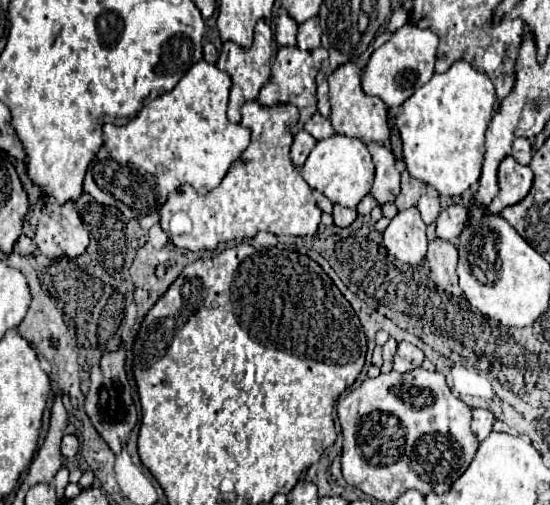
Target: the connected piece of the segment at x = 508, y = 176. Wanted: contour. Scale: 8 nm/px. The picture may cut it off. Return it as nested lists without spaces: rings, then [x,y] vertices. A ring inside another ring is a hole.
[[[507,156],[499,166],[499,194],[489,204],[489,212],[497,214],[507,206],[523,200],[533,184],[533,172],[529,166],[519,164],[513,156]]]

